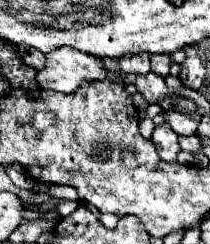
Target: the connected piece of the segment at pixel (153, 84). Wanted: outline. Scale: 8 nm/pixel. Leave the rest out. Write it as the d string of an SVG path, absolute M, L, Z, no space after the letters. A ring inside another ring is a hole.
M150 72L150 74L146 74L146 76L136 76L134 84L136 84L138 92L140 92L140 94L146 98L146 102L150 102L150 104L154 104L156 100L160 100L160 98L164 98L164 96L168 94L168 88L166 88L166 84L164 84L164 78L158 76L158 74L154 74L154 72Z

